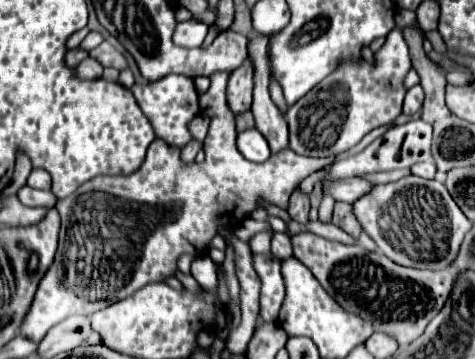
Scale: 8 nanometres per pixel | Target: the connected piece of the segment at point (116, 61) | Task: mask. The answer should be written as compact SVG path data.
M103 41L99 47L91 49L91 51L89 51L89 57L97 59L103 67L115 67L115 69L119 69L119 71L123 71L123 69L127 67L125 57L123 57L111 43L107 43L107 41Z

